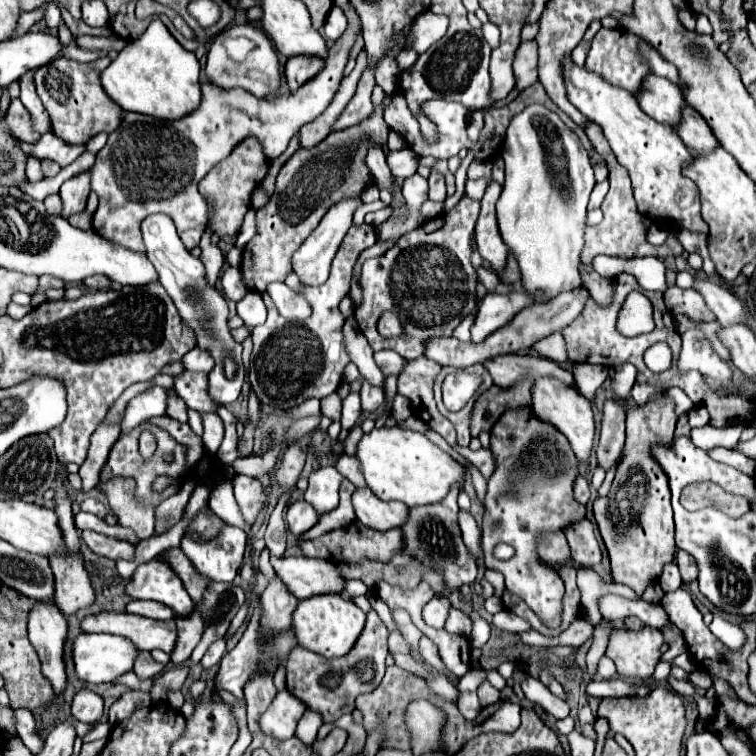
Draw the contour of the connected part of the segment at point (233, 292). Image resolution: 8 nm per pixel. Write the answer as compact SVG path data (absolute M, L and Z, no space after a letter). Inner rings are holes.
M227 268L221 276L221 292L227 300L233 300L233 302L239 302L247 290L245 286L241 286L241 272L239 268Z

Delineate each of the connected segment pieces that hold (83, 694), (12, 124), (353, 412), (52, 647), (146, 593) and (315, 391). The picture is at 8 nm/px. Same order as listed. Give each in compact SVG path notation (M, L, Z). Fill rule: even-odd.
M93 690L77 692L71 704L71 716L85 724L97 724L97 720L103 716L103 698Z
M13 98L13 100L11 100L9 110L7 110L7 114L5 114L5 122L7 122L9 130L11 130L19 140L35 142L35 140L39 140L39 136L41 136L41 134L37 134L37 132L31 128L29 112L25 110L25 106L21 104L19 98Z
M351 392L343 402L343 414L341 414L341 426L345 430L353 428L355 422L361 416L361 404L359 404L359 392Z
M37 602L29 612L29 640L37 650L43 674L49 678L55 694L65 688L67 676L63 666L63 642L67 622L53 602Z
M153 558L151 562L137 566L125 592L131 598L163 602L173 608L175 616L187 616L193 610L193 600L185 592L181 580L161 558Z
M369 224L353 226L343 238L337 256L331 264L329 280L317 288L301 288L299 292L307 298L311 306L311 316L299 324L287 324L277 312L275 304L267 306L267 320L253 328L253 352L249 366L249 382L261 404L273 406L277 410L289 410L303 404L309 398L325 398L335 392L343 382L343 370L351 362L345 350L343 338L343 314L339 312L339 302L349 294L351 270L359 254L377 242L375 228Z

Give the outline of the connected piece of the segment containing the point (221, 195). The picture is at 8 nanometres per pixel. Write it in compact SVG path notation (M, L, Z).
M249 136L241 144L233 148L233 152L221 160L201 182L199 190L205 198L215 200L215 218L213 218L213 228L219 236L235 236L243 224L243 216L247 214L251 206L251 192L261 184L265 174L269 172L267 158L263 152L263 146L257 138Z

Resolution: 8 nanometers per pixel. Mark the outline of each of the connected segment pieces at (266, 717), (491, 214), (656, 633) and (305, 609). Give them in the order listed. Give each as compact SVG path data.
M281 690L281 692L277 692L277 696L271 702L271 706L267 708L267 712L261 716L261 720L259 720L261 730L275 738L291 738L291 736L295 736L297 722L301 720L305 708L307 706L299 698L295 698L287 690Z
M491 182L481 200L481 216L475 226L475 240L477 240L477 252L485 260L489 260L497 270L503 270L509 248L505 246L501 232L497 228L495 204L499 200L499 194L501 194L501 184Z
M645 626L639 632L623 628L613 630L605 656L617 666L617 674L623 678L649 678L659 662L659 648L663 646L663 634L657 628Z
M319 594L301 600L293 612L293 622L291 622L297 642L325 658L349 652L353 642L361 634L363 626L365 626L365 612L351 598L345 598L343 594Z

